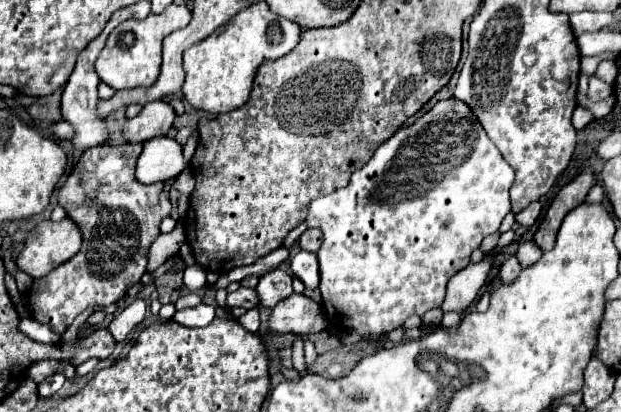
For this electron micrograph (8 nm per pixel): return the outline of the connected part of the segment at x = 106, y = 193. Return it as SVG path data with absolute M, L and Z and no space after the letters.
M141 143L133 147L91 147L81 155L59 189L59 205L81 229L83 245L75 257L59 265L53 273L35 279L27 295L31 317L49 325L57 335L63 335L87 307L109 307L117 303L131 285L141 281L147 269L147 251L159 235L163 217L171 215L171 203L163 195L165 183L143 185L137 181L135 165L141 151Z

